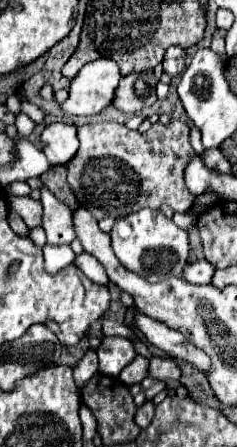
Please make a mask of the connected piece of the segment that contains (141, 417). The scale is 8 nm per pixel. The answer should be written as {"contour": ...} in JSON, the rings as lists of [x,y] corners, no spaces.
{"contour":[[[146,401],[146,403],[136,411],[136,423],[138,423],[138,427],[146,429],[146,425],[150,425],[152,417],[154,417],[154,403],[152,403],[152,401]]]}

